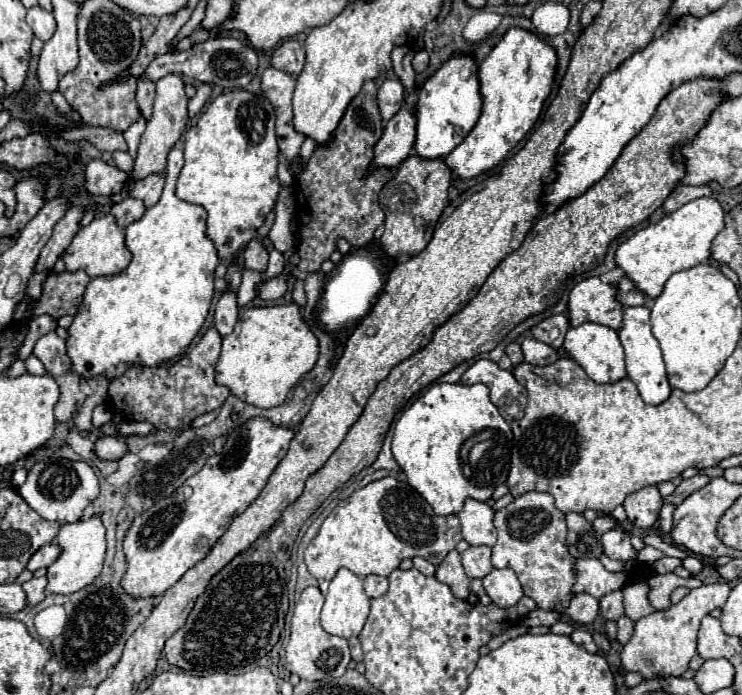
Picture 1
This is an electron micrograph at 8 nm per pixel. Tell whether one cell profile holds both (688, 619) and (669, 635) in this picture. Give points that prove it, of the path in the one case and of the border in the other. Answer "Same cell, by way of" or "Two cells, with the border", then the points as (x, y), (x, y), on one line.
Same cell, by way of (677, 622)

